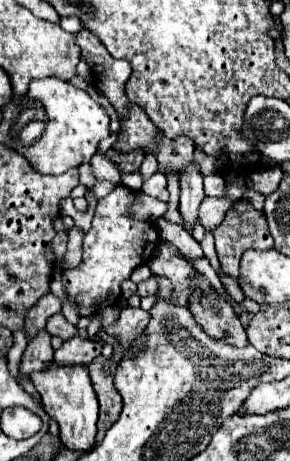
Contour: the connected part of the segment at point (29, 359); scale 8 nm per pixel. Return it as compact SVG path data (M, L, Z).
M47 330L37 332L23 354L21 360L21 372L27 376L35 370L45 370L45 366L49 366L49 362L53 360L53 348L51 348L51 334Z

